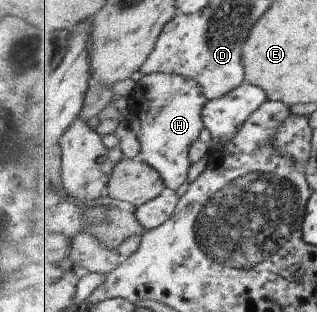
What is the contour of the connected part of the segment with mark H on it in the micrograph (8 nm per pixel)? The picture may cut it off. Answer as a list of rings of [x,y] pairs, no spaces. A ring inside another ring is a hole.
[[[162,72],[146,74],[141,80],[135,82],[128,101],[129,112],[132,113],[129,123],[141,141],[140,159],[154,166],[154,169],[161,173],[168,188],[173,191],[178,189],[180,185],[184,185],[188,181],[191,164],[189,153],[193,143],[200,137],[200,131],[206,128],[203,110],[210,99],[207,98],[203,87],[194,78]]]

